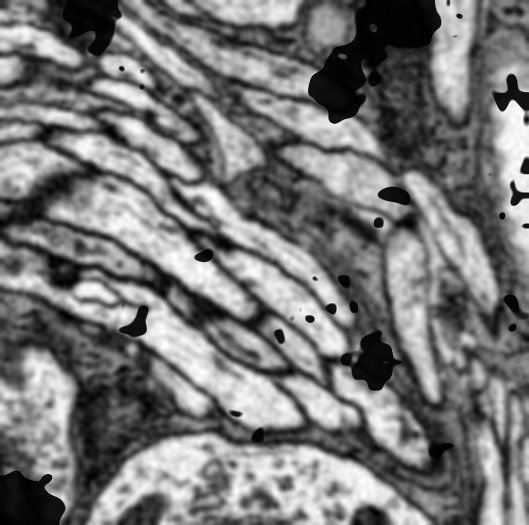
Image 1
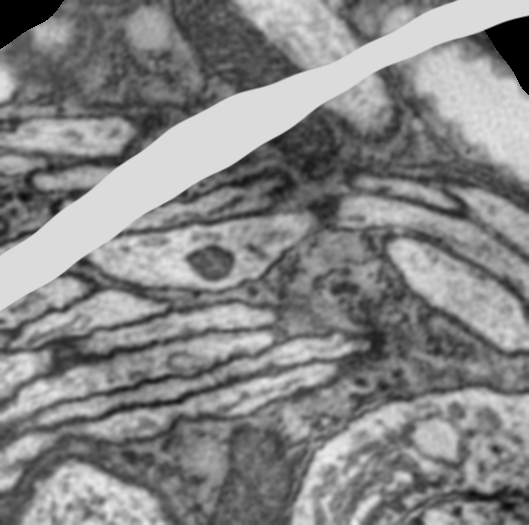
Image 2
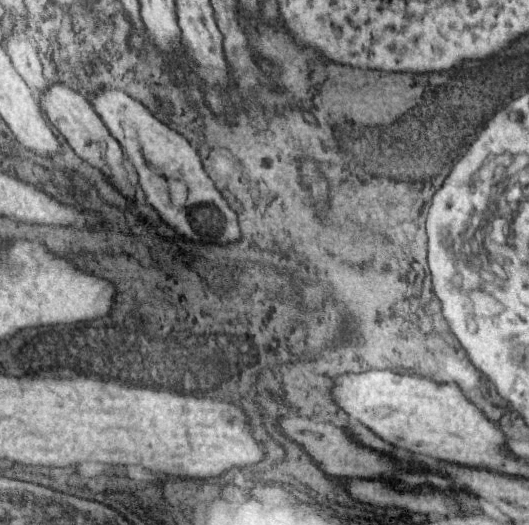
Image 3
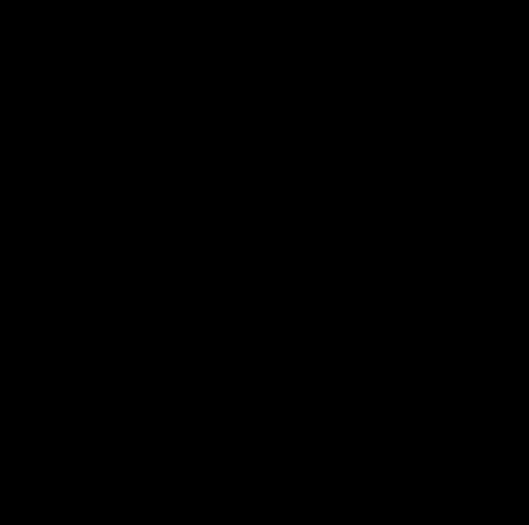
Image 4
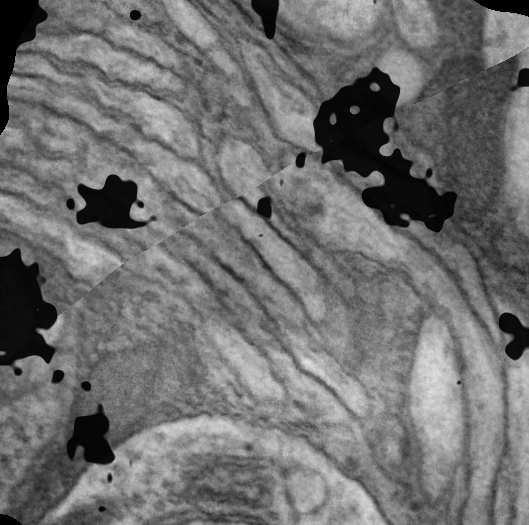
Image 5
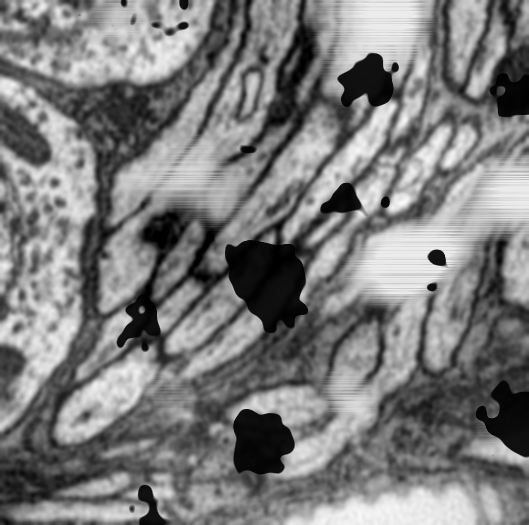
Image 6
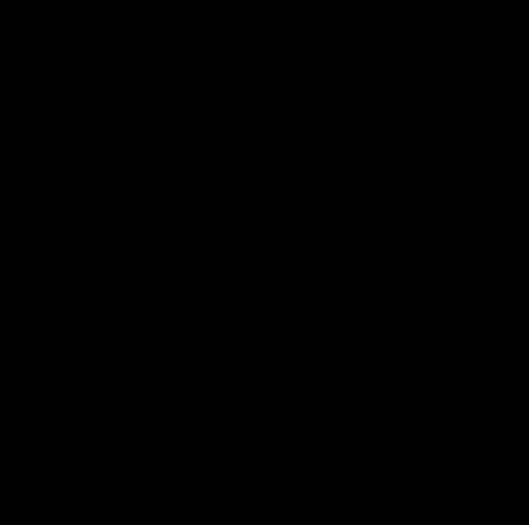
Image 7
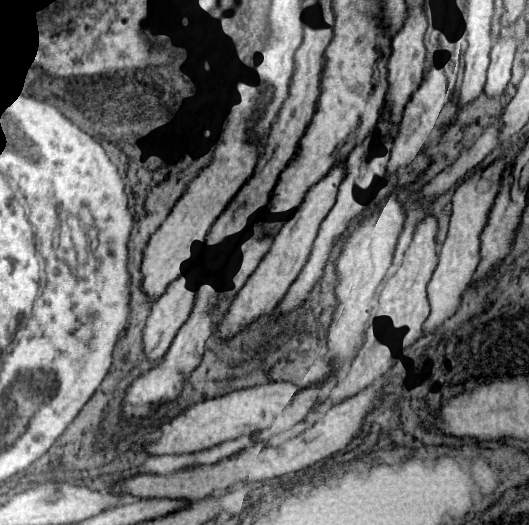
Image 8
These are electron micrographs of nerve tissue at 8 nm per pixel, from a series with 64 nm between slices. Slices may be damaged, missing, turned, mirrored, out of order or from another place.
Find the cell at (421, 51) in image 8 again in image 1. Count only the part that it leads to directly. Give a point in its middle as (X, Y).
(101, 149)

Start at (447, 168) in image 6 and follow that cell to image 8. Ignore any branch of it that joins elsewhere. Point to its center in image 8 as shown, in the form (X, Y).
(499, 77)

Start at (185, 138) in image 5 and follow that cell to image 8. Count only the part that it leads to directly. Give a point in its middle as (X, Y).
(421, 118)

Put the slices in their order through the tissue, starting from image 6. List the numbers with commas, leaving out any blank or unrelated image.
6, 1, 8, 5, 2, 3

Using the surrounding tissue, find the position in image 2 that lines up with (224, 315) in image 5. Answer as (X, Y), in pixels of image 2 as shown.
(249, 395)

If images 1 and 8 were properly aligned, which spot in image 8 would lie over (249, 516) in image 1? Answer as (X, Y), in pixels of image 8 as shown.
(42, 263)

